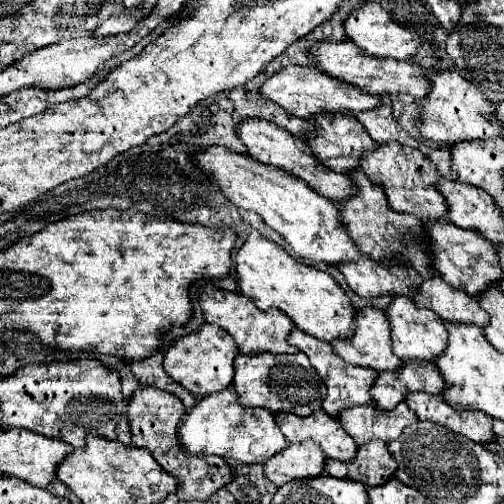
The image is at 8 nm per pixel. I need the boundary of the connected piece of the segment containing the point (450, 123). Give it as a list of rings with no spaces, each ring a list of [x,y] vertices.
[[[443,71],[443,73],[429,73],[431,91],[429,95],[419,101],[423,107],[423,115],[419,121],[419,131],[423,137],[453,145],[459,141],[471,139],[487,139],[487,137],[501,137],[503,123],[495,121],[495,103],[483,97],[483,93],[469,81],[465,81],[457,71]]]

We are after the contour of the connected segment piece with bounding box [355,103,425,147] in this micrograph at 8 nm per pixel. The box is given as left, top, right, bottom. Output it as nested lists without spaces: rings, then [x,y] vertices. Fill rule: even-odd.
[[[383,103],[377,111],[365,111],[361,115],[355,115],[363,127],[369,131],[369,135],[379,143],[385,145],[389,141],[395,141],[399,145],[409,145],[409,147],[425,147],[417,139],[413,139],[403,127],[393,117],[391,103]]]

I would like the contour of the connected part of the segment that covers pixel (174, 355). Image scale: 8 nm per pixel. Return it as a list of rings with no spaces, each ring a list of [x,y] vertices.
[[[205,323],[203,329],[197,335],[181,337],[175,341],[175,345],[169,347],[165,353],[163,367],[167,375],[177,381],[181,387],[185,387],[189,393],[197,397],[207,397],[211,393],[223,391],[233,381],[233,361],[239,355],[239,347],[235,339],[225,333],[221,327]]]

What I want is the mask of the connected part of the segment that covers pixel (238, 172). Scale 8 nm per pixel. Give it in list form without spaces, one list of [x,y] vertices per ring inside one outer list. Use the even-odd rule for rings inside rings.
[[[209,147],[209,151],[201,151],[201,155],[193,155],[193,161],[205,173],[211,175],[213,183],[237,207],[261,215],[271,229],[275,229],[279,235],[287,239],[287,243],[299,257],[311,261],[323,261],[329,265],[357,261],[361,257],[357,245],[343,229],[343,221],[337,205],[317,195],[299,177],[293,177],[281,169],[253,161],[249,155],[237,155],[225,151],[225,147]]]

